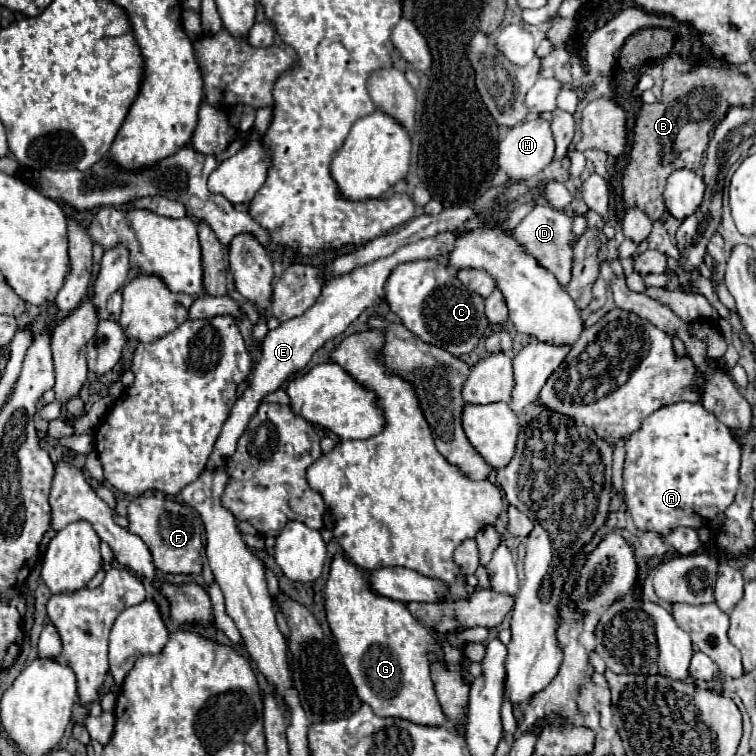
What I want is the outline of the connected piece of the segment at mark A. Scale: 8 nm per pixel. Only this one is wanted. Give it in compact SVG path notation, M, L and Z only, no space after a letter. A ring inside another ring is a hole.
M677 402L677 404L671 404L671 406L663 406L659 410L655 410L651 416L645 418L645 422L641 424L641 428L627 440L625 444L625 468L623 468L623 490L625 490L625 496L627 496L627 508L633 516L633 522L637 528L641 530L655 530L657 534L665 536L667 532L671 532L673 528L677 526L703 526L705 522L707 524L715 524L715 520L725 512L725 508L733 502L733 496L737 492L737 486L739 486L739 464L741 464L741 446L739 442L735 440L733 432L717 420L717 416L711 416L711 412L707 412L703 408L701 402Z

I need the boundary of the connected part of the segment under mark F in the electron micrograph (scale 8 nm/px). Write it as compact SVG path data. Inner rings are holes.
M149 494L135 498L129 508L127 530L137 534L151 550L155 568L163 574L201 574L201 518L199 514L181 502L167 498L165 494Z

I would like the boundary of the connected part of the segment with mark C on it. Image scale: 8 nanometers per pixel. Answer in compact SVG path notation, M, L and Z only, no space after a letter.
M415 260L411 264L399 264L399 268L395 268L395 272L391 272L391 276L387 278L387 296L385 302L389 304L391 312L395 312L401 322L413 332L417 334L423 342L427 344L435 344L445 348L447 352L461 356L471 352L477 342L483 338L489 322L487 316L483 312L483 298L479 298L477 294L469 292L467 286L463 286L455 272L449 270L445 264L441 264L439 260Z

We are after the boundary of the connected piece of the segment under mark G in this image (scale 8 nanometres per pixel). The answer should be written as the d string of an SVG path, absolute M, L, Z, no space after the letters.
M335 556L331 562L327 584L325 584L325 610L327 610L331 632L343 656L343 664L351 676L351 682L361 702L369 704L373 712L383 718L385 716L403 718L423 726L447 724L447 718L435 694L435 686L431 680L431 664L429 664L429 656L441 652L441 644L437 642L435 632L431 632L429 628L423 628L411 616L411 612L407 610L403 602L387 600L385 596L371 592L371 586L367 584L367 576L355 564L351 564L345 556Z

